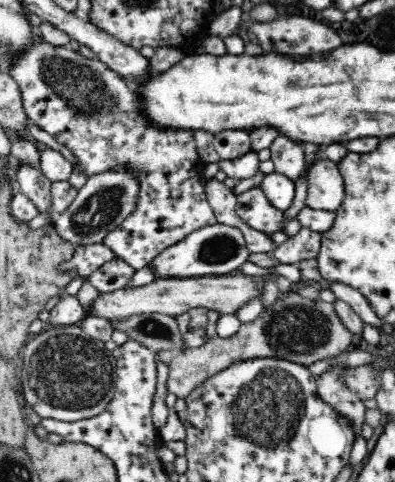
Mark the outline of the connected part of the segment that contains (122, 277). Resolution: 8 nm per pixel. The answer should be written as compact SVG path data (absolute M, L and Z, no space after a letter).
M115 257L92 273L88 282L98 291L104 293L127 287L134 273L135 270L130 265Z

